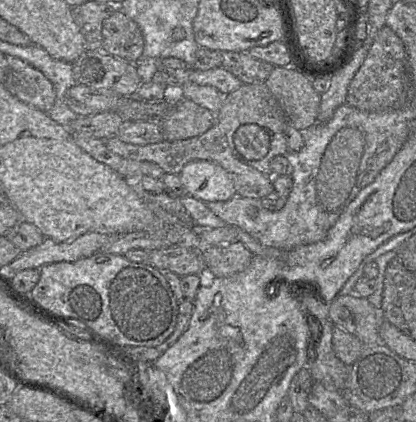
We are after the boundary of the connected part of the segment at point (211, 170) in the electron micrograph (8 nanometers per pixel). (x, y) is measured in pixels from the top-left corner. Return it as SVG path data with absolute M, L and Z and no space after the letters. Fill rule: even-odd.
M192 161L183 167L179 177L187 194L204 203L227 201L236 195L230 174L212 161Z

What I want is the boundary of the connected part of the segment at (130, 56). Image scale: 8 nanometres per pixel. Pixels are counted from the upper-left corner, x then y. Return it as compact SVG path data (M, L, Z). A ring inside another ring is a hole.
M117 8L103 22L101 50L135 64L141 60L143 49L144 38L139 26Z

